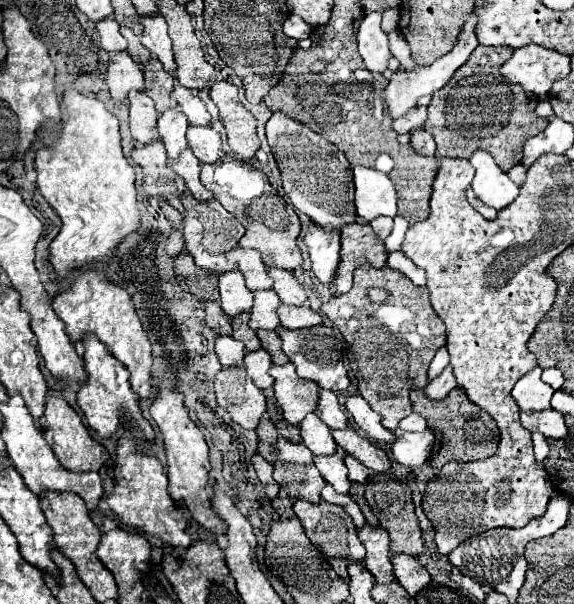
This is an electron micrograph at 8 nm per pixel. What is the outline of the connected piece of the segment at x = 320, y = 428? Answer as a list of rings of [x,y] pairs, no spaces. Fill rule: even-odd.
[[[310,413],[302,423],[300,423],[300,435],[302,443],[312,451],[312,455],[334,455],[338,451],[338,445],[332,437],[330,427],[316,415]]]

